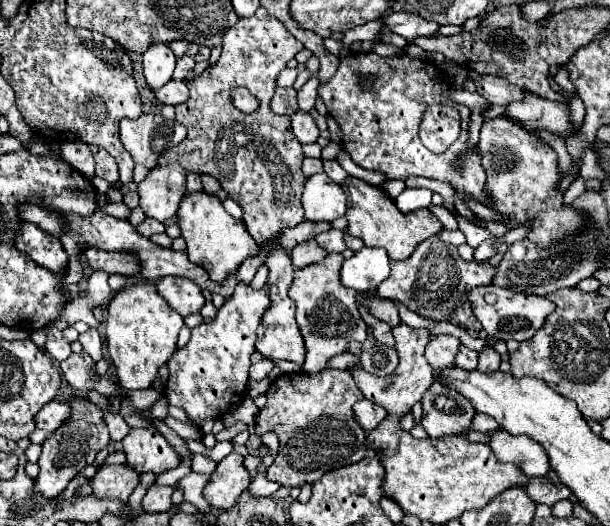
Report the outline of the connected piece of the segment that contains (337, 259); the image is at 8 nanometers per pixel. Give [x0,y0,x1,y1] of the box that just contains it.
[289,254,367,372]

